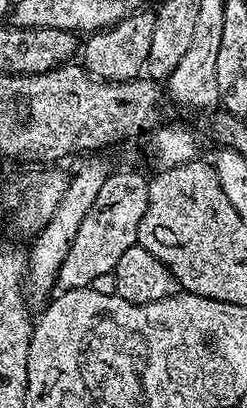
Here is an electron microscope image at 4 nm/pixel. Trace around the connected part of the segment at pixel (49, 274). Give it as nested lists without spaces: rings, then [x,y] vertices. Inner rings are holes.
[[[92,161],[84,166],[68,182],[62,199],[58,199],[58,207],[54,207],[54,215],[44,224],[43,228],[33,238],[33,245],[28,249],[28,275],[26,278],[26,291],[29,298],[35,302],[43,302],[57,286],[58,271],[62,262],[70,251],[74,238],[78,235],[78,227],[82,227],[82,219],[94,207],[94,201],[98,199],[98,191],[102,191],[102,183],[110,176],[109,170],[104,170],[98,162]]]

